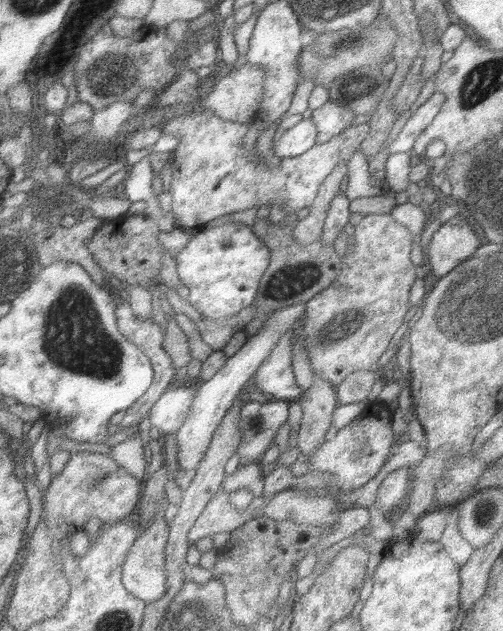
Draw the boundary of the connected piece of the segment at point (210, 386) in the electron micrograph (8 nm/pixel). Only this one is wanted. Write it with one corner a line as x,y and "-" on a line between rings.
292,304
292,306
280,308
278,312
274,312
264,322
264,326
260,328
260,332
256,336
250,336
248,342
244,344
244,348
236,356
232,356
228,360
228,364
212,380
204,382
204,386
200,388
196,400
192,402
192,414
188,416
188,420
184,422
184,426
178,430
178,444
180,444
180,448
176,452
178,452
180,468
184,468
184,472
198,470
200,464
204,464
204,456
212,448
212,440
214,440
218,428
224,424
224,418
228,416
228,412
232,410
232,406
236,404
236,400
242,396
242,392
250,390
252,378
258,374
260,366
272,356
272,352
276,350
278,342
282,342
282,336
288,334
292,330
292,326
304,314
308,314
308,304

